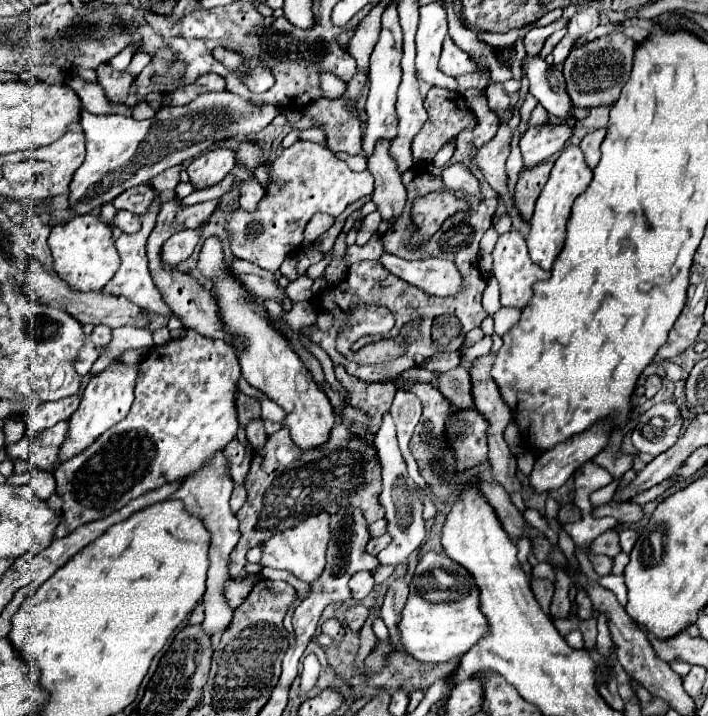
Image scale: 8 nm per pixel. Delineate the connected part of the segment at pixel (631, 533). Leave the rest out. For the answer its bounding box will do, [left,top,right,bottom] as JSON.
[619,529,637,553]

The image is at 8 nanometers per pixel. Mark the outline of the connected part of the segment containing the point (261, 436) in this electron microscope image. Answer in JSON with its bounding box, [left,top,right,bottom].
[245,419,267,447]

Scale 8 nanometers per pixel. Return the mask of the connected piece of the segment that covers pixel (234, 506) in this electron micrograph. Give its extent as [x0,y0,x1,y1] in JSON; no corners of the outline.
[229,483,247,513]

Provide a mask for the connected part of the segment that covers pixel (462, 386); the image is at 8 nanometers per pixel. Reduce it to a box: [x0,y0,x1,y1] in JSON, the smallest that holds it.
[437,365,473,409]

